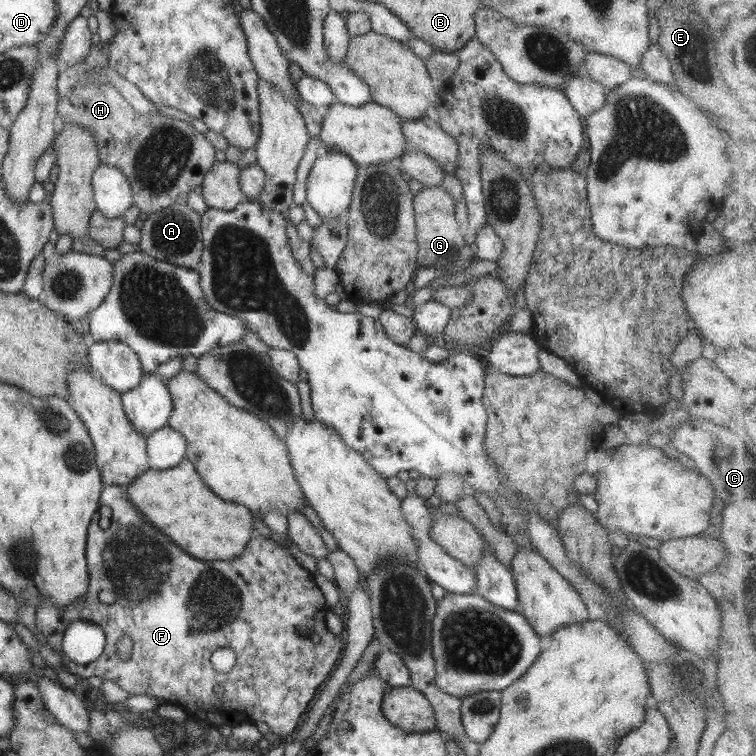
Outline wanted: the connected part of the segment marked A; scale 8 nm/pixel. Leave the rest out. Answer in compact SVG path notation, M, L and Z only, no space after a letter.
M177 201L165 208L155 208L153 212L142 218L141 238L138 242L142 253L173 266L196 269L199 265L201 251L203 251L200 233L201 220L197 212L191 210L185 203Z

